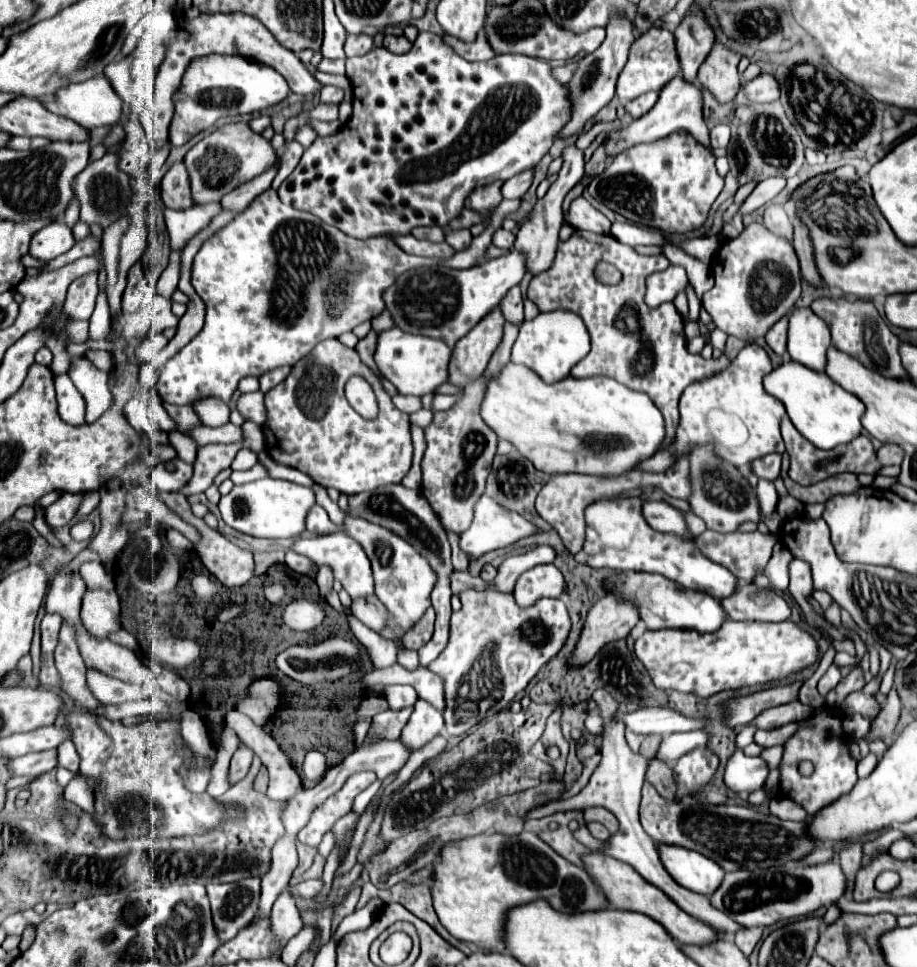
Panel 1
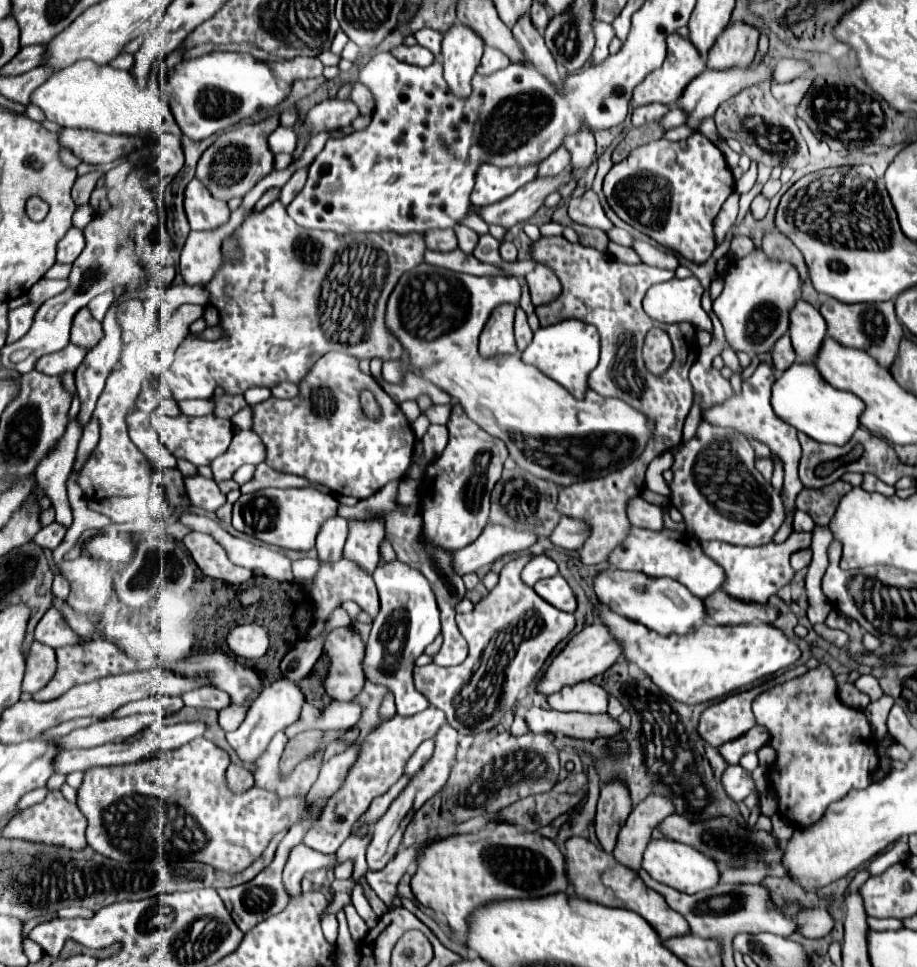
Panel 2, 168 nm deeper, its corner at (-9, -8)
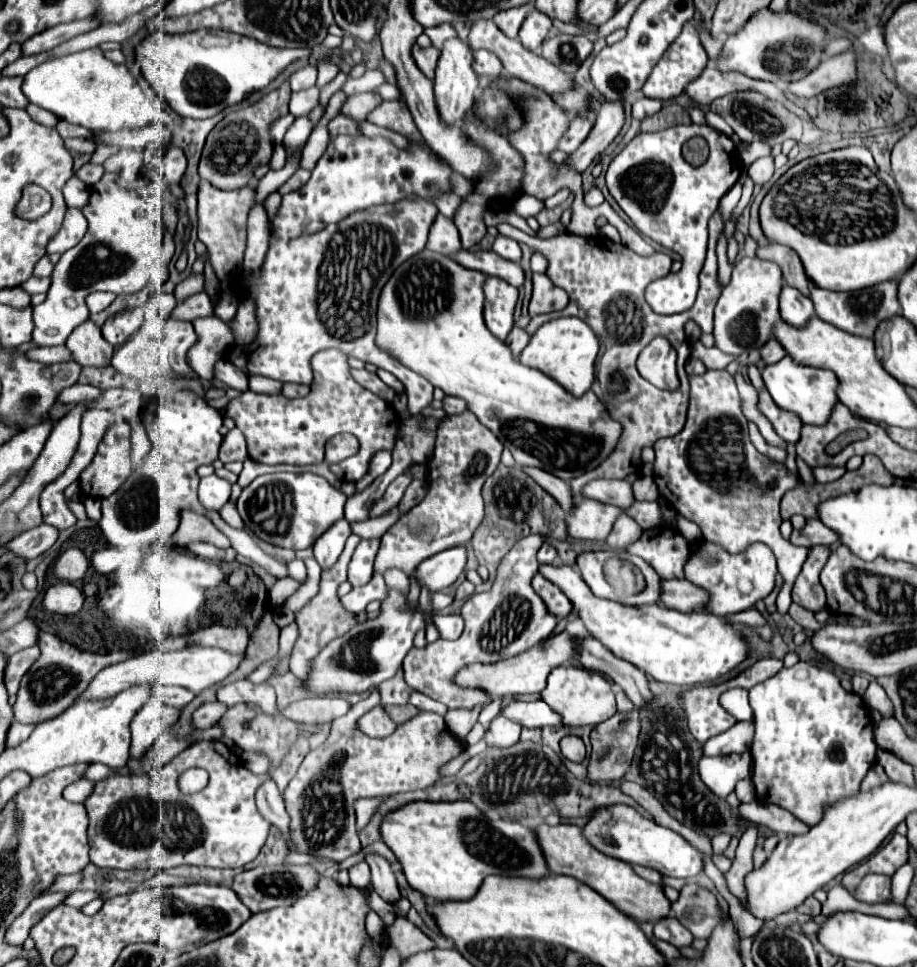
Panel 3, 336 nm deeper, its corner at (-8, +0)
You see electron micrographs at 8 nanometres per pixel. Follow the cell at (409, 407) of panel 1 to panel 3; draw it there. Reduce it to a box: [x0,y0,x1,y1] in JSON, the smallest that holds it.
[443,397,467,415]

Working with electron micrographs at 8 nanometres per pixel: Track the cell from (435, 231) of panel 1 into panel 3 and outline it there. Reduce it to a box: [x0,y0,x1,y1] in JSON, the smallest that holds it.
[427,215,461,255]

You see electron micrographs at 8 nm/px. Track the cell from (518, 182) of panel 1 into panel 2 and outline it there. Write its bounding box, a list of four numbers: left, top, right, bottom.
[538,145,570,177]

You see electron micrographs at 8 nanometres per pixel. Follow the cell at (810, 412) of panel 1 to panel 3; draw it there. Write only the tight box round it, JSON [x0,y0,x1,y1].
[761,355,839,427]

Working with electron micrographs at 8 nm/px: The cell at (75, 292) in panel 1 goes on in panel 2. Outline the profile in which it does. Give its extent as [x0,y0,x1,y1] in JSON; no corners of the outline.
[70,307,102,351]

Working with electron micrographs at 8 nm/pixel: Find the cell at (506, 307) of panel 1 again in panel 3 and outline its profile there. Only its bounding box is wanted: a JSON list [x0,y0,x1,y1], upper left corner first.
[505,327,531,357]

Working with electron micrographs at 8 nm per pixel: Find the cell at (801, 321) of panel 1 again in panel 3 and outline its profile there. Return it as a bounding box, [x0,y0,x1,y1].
[779,285,813,329]

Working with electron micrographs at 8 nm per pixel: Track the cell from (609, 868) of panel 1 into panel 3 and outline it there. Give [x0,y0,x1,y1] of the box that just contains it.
[537,825,671,923]

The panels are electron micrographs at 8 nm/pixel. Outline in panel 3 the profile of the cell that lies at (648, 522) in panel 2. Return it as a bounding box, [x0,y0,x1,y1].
[583,481,635,509]

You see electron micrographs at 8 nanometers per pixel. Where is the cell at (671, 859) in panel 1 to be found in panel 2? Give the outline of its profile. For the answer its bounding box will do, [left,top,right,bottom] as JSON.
[642,837,720,895]

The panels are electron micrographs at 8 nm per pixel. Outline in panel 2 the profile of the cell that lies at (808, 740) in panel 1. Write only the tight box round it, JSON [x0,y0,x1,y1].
[752,663,880,827]

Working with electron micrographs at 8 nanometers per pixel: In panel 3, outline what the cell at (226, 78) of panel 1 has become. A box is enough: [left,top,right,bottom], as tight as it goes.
[137,29,313,119]

